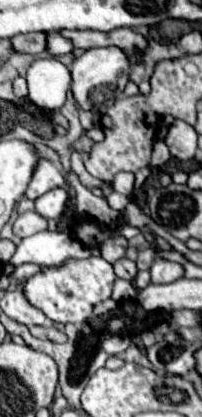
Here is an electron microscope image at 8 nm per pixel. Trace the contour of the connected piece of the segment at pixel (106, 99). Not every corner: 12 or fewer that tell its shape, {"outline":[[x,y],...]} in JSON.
{"outline":[[120,47],[82,51],[72,63],[76,103],[112,105],[130,81]]}

